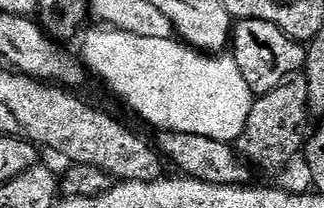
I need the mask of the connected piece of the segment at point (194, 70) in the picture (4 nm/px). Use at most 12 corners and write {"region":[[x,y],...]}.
{"region":[[96,25],[84,66],[160,131],[235,144],[228,53]]}

